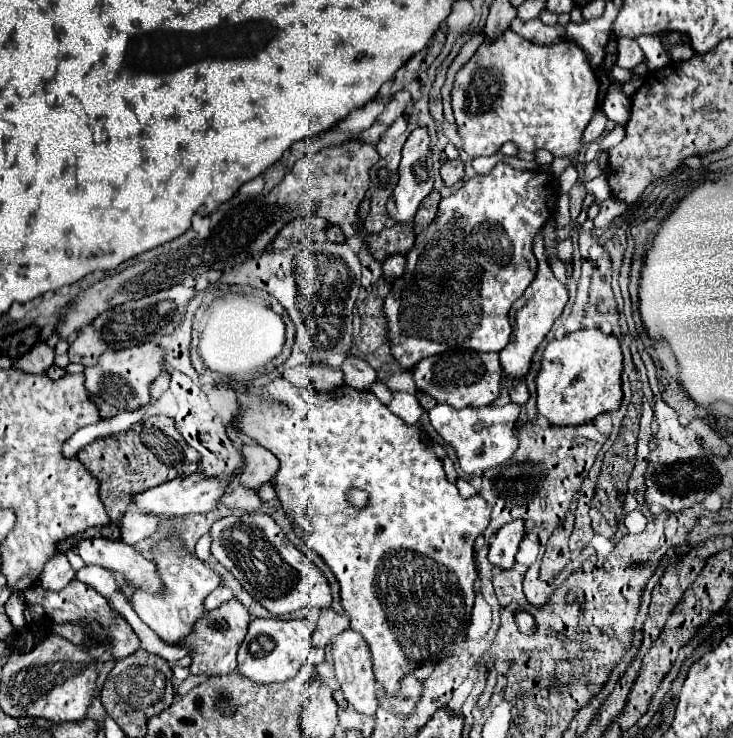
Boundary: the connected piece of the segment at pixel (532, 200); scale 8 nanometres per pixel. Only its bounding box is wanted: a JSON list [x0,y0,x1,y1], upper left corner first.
[383,162,559,370]

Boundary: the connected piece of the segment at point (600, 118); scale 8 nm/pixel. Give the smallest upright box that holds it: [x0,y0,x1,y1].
[583,109,607,145]

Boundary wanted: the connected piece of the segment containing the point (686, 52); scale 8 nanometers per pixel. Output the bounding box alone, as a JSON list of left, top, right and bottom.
[669,44,694,62]

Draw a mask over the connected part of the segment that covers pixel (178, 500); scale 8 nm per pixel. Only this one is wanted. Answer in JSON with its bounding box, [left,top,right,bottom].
[133,472,229,516]

